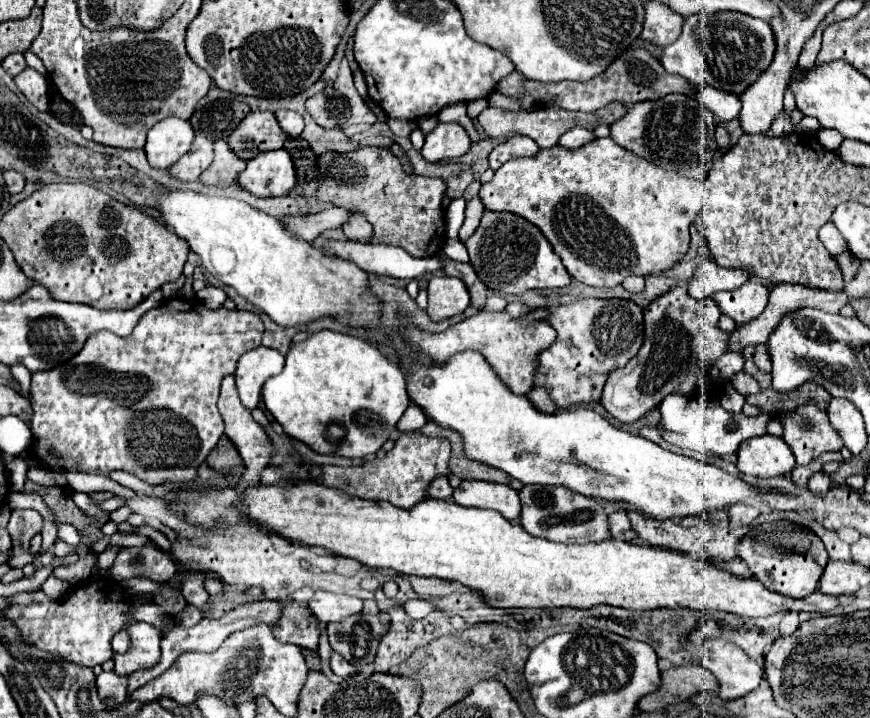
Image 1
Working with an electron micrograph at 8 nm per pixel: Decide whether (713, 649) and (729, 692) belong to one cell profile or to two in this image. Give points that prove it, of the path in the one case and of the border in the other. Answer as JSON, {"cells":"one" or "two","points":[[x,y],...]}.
{"cells":"one","points":[[735,669],[737,691]]}

